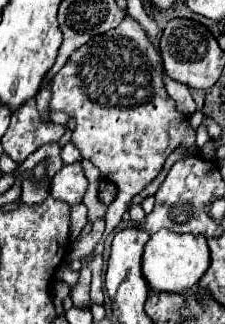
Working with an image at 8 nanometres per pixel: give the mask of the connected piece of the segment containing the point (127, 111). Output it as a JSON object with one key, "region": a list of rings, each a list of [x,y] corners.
{"region":[[[127,16],[115,30],[91,38],[69,56],[63,70],[53,78],[49,106],[53,110],[63,110],[77,120],[71,142],[81,150],[85,160],[93,162],[101,170],[105,180],[119,188],[119,194],[109,204],[109,212],[105,216],[105,234],[95,250],[83,260],[79,282],[71,290],[73,306],[87,308],[91,304],[89,262],[93,256],[103,254],[107,234],[111,234],[121,222],[131,198],[157,178],[167,156],[179,146],[187,152],[197,150],[195,128],[191,128],[189,118],[177,110],[175,100],[167,94],[161,56],[139,22],[131,16]]]}

